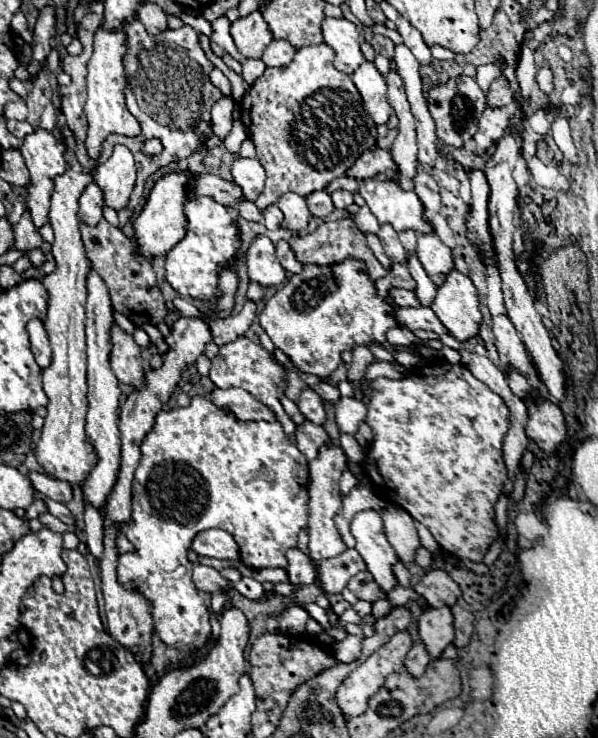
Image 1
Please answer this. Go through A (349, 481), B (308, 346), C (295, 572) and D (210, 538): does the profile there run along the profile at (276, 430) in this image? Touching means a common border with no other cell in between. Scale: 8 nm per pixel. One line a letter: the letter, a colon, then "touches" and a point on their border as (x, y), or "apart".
A: apart
B: apart
C: touches (286, 557)
D: touches (221, 529)

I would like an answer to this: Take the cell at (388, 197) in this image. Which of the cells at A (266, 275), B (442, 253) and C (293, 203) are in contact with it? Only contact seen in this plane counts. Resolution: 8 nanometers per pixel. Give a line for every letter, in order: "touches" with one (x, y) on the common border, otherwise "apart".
A: apart
B: touches (425, 233)
C: apart

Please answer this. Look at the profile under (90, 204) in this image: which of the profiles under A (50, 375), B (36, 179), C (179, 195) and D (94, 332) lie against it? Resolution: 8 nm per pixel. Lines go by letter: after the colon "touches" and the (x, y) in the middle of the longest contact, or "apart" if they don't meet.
A: touches (78, 201)
B: apart
C: apart
D: apart

